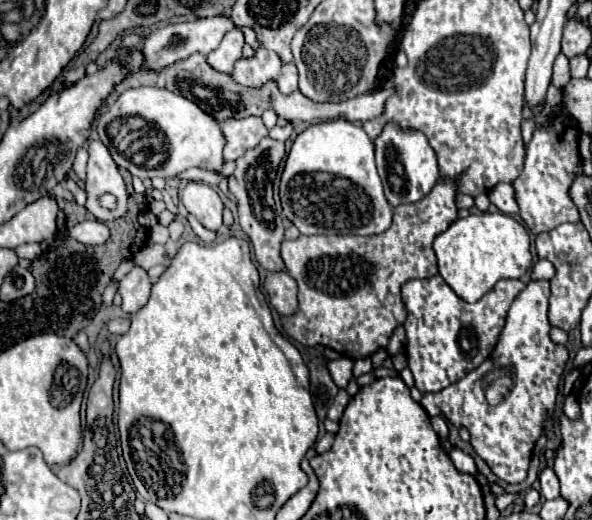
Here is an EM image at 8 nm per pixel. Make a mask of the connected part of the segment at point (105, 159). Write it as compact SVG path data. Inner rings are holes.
M92 140L88 146L88 168L86 168L86 172L88 172L88 178L86 178L84 190L88 196L88 200L86 200L88 212L92 212L102 222L124 216L126 200L128 200L126 184L122 180L122 174L120 174L116 162L112 160L108 148L100 140ZM102 194L116 196L118 208L116 210L102 208L98 204L98 198Z

